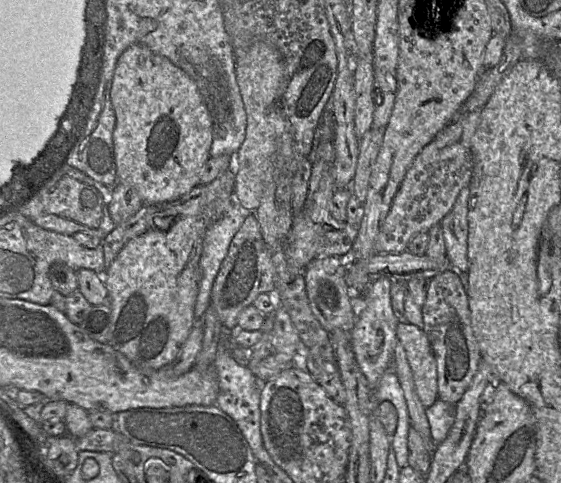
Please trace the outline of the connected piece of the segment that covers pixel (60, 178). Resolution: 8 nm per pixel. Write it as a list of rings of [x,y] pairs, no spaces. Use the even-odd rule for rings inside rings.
[[[65,165],[20,213],[43,229],[69,236],[84,233],[103,241],[116,227],[109,213],[111,200],[112,188],[94,181],[76,168]]]

